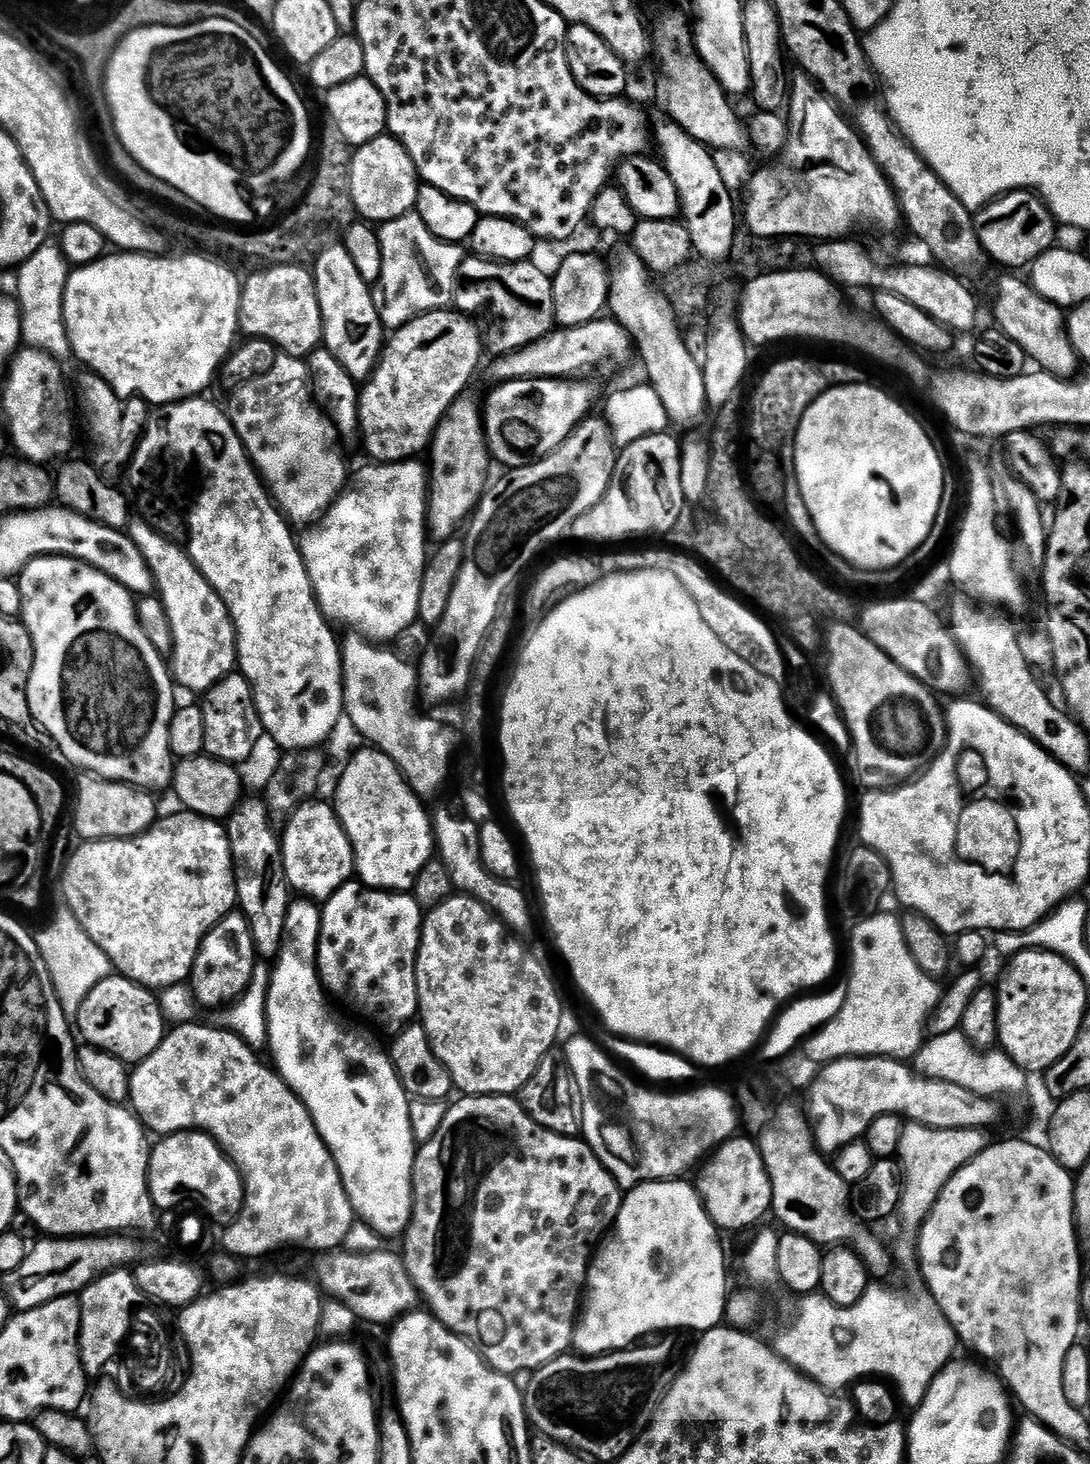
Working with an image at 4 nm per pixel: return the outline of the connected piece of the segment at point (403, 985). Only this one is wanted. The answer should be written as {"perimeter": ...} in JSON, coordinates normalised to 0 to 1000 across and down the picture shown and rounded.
{"perimeter":[[[329,602],[314,605],[295,617],[290,652],[294,671],[341,699],[366,704],[379,699],[385,691],[382,655],[389,627],[377,611],[350,609]]]}

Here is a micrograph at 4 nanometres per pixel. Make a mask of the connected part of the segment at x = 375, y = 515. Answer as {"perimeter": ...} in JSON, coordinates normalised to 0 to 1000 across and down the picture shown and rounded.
{"perimeter":[[[384,314],[366,314],[364,317],[350,317],[338,316],[338,318],[330,323],[322,326],[317,335],[311,340],[282,361],[278,367],[274,367],[275,378],[279,382],[279,386],[283,390],[283,394],[286,398],[286,402],[297,421],[306,427],[313,426],[316,429],[323,429],[324,432],[329,433],[339,439],[356,439],[352,437],[363,437],[374,428],[383,426],[385,419],[385,406],[387,406],[387,395],[389,389],[393,387],[394,382],[394,364],[393,362],[393,342],[394,341],[394,322],[392,319],[385,318]]]}

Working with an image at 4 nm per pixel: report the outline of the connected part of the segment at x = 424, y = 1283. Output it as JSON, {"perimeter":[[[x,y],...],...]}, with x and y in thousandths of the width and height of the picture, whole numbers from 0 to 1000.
{"perimeter":[[[426,749],[418,755],[416,753],[412,756],[398,777],[384,782],[378,800],[381,833],[394,833],[396,836],[404,835],[404,847],[374,847],[371,850],[369,860],[383,883],[388,890],[390,888],[394,891],[390,891],[401,902],[406,902],[417,911],[426,913],[455,937],[487,939],[525,921],[525,910],[528,907],[534,886],[538,883],[539,865],[543,864],[543,859],[549,850],[564,837],[572,818],[573,815],[569,808],[556,799],[556,796],[552,796],[543,783],[536,781],[535,778],[508,775],[494,769],[494,766],[483,761],[476,751],[470,749]]]}

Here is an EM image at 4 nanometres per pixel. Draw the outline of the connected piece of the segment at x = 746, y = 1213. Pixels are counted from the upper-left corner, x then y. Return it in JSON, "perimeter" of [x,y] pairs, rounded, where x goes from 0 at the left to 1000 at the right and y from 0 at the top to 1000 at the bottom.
{"perimeter":[[[682,775],[672,776],[645,793],[641,801],[642,804],[637,806],[637,811],[658,839],[665,842],[679,842],[682,839],[693,839],[698,835],[696,833],[707,829],[708,811],[693,778],[685,779]]]}

